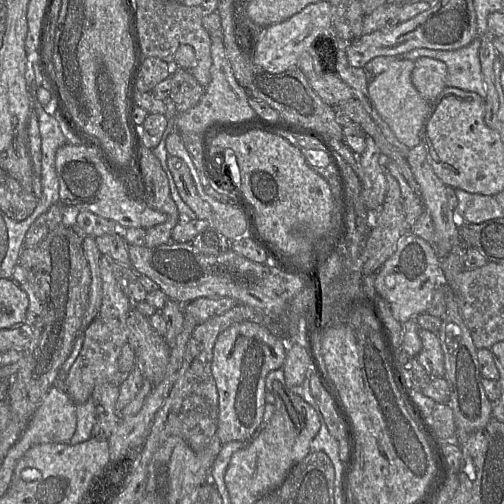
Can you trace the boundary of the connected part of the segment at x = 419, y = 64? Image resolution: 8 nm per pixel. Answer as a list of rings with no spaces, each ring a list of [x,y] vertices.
[[[419,57],[414,63],[412,83],[419,94],[432,103],[446,87],[447,66],[430,57]]]

